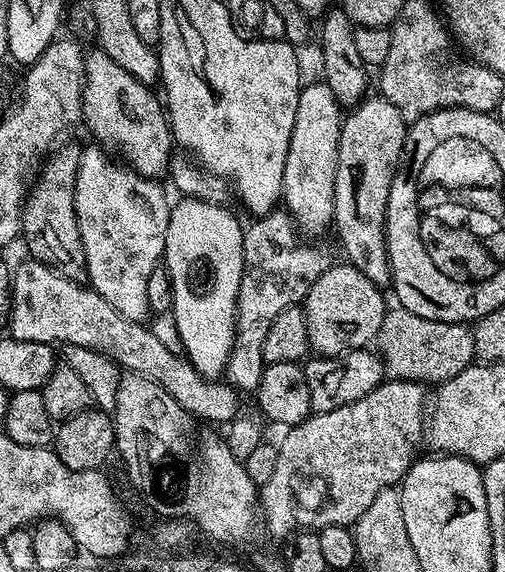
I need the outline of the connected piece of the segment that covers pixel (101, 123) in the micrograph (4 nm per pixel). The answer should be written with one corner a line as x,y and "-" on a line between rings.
94,51
95,53
88,52
86,54
85,60
83,62
83,116
81,118
82,124
87,124
87,129
92,133
94,140
98,142
100,146
103,147
112,147
111,145
119,145
119,153
124,162
130,168
134,169
135,172
142,175
142,177
149,177
152,179
159,179
168,172
169,166
173,160
173,152
171,153
171,149
173,150
173,138
171,136
171,123
167,115
167,110
165,108
164,102
162,100
159,101
155,98
155,89
150,85
143,85
138,79
134,78
128,71
125,71
125,68
119,67
117,63
113,61
109,57
109,55
103,53
102,51

